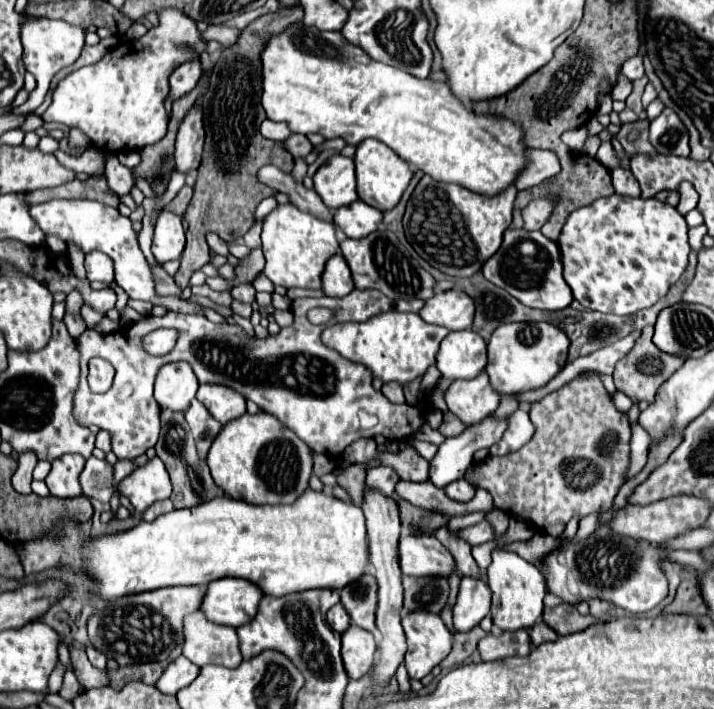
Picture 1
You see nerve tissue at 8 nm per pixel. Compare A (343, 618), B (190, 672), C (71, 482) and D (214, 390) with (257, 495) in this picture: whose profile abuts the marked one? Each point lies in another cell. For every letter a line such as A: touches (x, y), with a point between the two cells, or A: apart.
A: apart
B: apart
C: apart
D: touches (234, 418)

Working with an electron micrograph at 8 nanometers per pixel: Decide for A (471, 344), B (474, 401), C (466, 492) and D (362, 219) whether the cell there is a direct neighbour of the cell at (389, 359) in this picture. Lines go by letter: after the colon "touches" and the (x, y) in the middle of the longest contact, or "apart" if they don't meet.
A: touches (439, 347)
B: apart
C: apart
D: apart

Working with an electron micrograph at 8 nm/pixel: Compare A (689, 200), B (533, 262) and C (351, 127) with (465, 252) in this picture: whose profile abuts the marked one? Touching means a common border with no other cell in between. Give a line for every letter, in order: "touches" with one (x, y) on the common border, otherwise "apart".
A: apart
B: touches (495, 251)
C: touches (466, 187)

